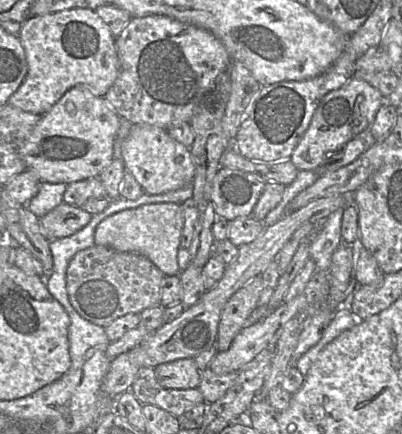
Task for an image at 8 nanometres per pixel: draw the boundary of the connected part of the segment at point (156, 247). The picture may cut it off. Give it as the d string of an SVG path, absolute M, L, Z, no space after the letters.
M152 203L119 211L99 223L94 233L95 245L121 252L133 252L149 258L165 275L180 275L178 249L184 227L182 206L175 203Z

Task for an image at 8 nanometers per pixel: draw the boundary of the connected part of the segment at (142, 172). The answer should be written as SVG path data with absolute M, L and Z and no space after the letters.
M148 124L132 126L122 142L122 161L144 193L151 195L175 191L193 184L196 173L190 148L174 140L169 130Z

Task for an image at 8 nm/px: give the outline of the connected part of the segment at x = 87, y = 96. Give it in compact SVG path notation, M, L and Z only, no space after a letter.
M74 86L66 91L59 101L45 114L22 144L19 153L28 170L36 173L41 182L65 183L99 177L113 161L113 147L120 127L121 117L110 107L106 99L96 96L82 86Z

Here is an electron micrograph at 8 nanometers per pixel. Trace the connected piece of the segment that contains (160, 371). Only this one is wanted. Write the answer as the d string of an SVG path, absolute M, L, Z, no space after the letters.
M183 358L157 365L154 372L158 383L164 388L198 388L201 380L201 371L194 358Z

